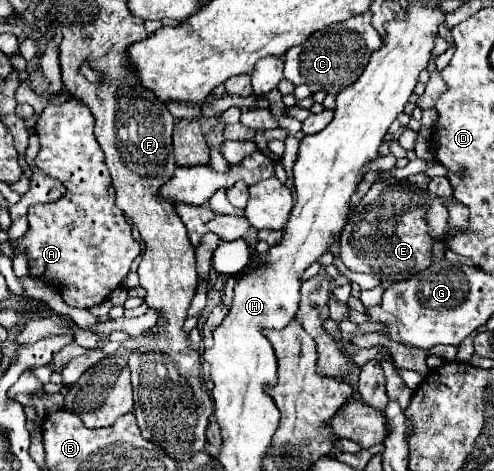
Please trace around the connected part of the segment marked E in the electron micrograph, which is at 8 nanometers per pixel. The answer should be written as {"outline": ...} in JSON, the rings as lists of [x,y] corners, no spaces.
{"outline":[[[386,178],[370,186],[362,196],[360,204],[352,210],[348,224],[340,236],[340,258],[352,272],[366,272],[382,280],[384,286],[390,286],[400,280],[408,280],[412,274],[418,274],[434,260],[434,244],[448,248],[456,230],[466,230],[470,224],[469,209],[458,204],[452,196],[446,198],[448,208],[448,230],[442,238],[434,238],[428,230],[428,210],[430,210],[428,190],[410,184],[408,180]]]}

